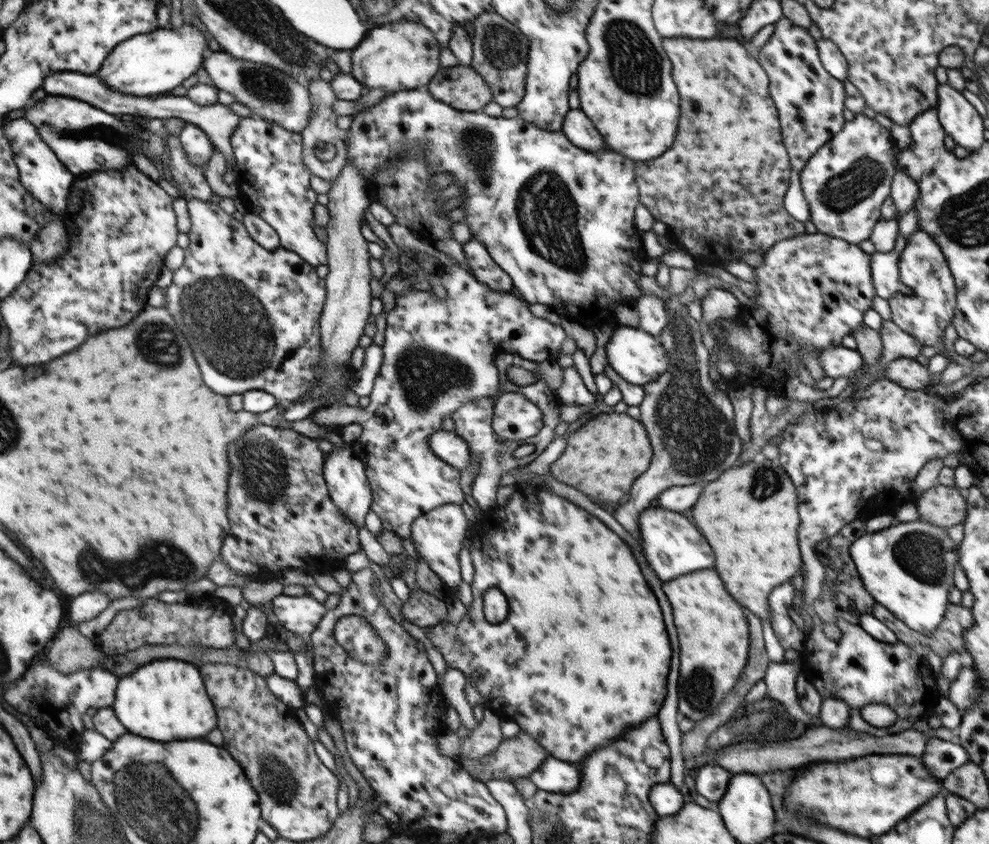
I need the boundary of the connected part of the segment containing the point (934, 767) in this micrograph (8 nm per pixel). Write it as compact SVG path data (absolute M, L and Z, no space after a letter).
M932 737L928 741L921 762L925 768L928 768L928 771L931 771L932 777L943 782L952 770L959 768L962 764L967 764L970 760L962 746L938 737Z

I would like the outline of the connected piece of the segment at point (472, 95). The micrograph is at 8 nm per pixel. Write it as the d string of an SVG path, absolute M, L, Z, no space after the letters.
M469 66L441 68L426 90L440 102L460 111L476 112L492 101L488 83Z

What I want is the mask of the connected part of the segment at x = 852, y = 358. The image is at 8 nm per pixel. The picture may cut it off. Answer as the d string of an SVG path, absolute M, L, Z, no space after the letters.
M843 345L824 349L818 358L819 364L826 376L840 378L854 374L862 367L863 358L857 349L846 348Z

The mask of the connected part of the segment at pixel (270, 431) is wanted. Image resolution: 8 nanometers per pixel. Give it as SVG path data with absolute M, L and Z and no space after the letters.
M260 422L257 423L256 426L252 426L238 442L234 442L234 444L228 446L228 458L230 458L230 462L232 462L230 484L228 484L228 518L230 533L224 540L220 559L226 561L236 573L250 573L257 577L261 572L279 572L279 574L281 574L281 572L292 570L293 568L310 573L317 571L332 571L335 568L342 567L349 554L354 554L360 550L358 525L352 523L350 517L348 517L346 513L342 513L330 498L329 490L322 472L322 469L324 469L325 454L320 451L317 439L299 434L291 428L284 429L268 426Z

